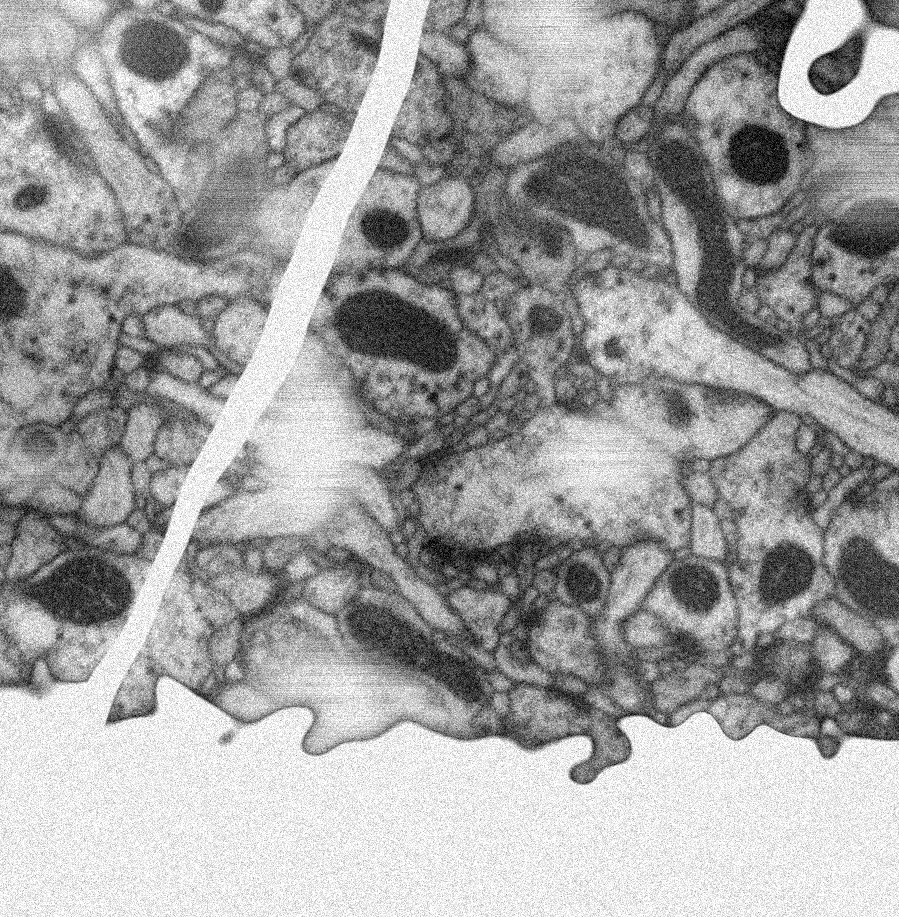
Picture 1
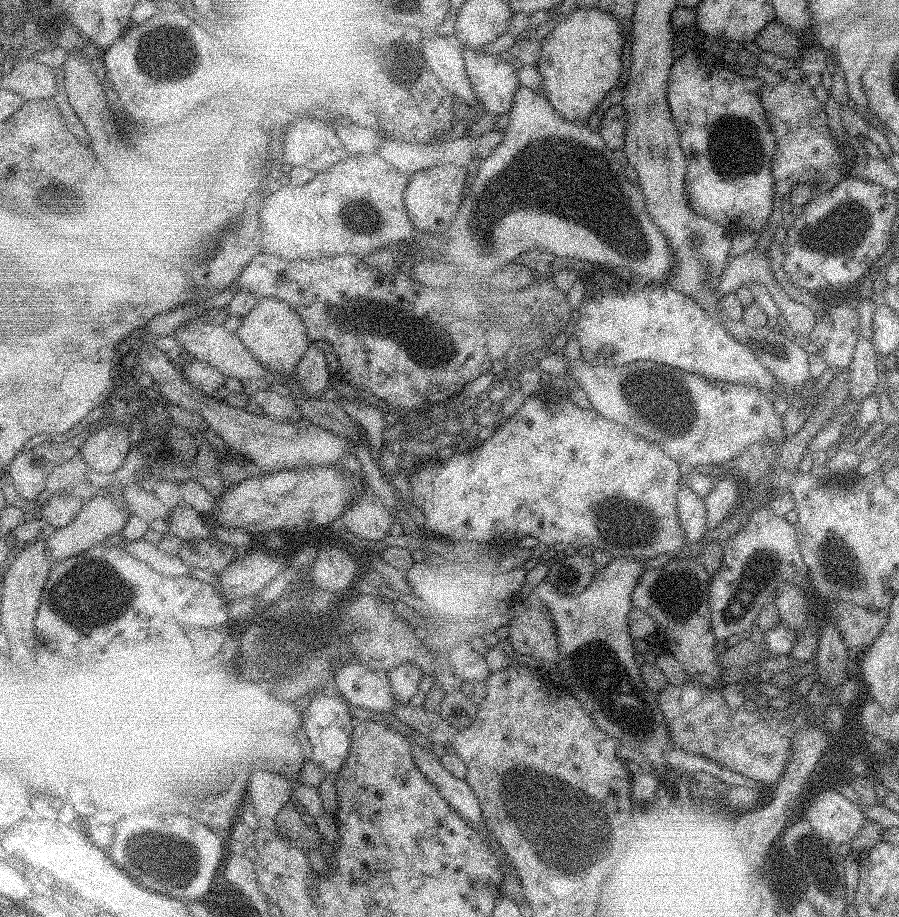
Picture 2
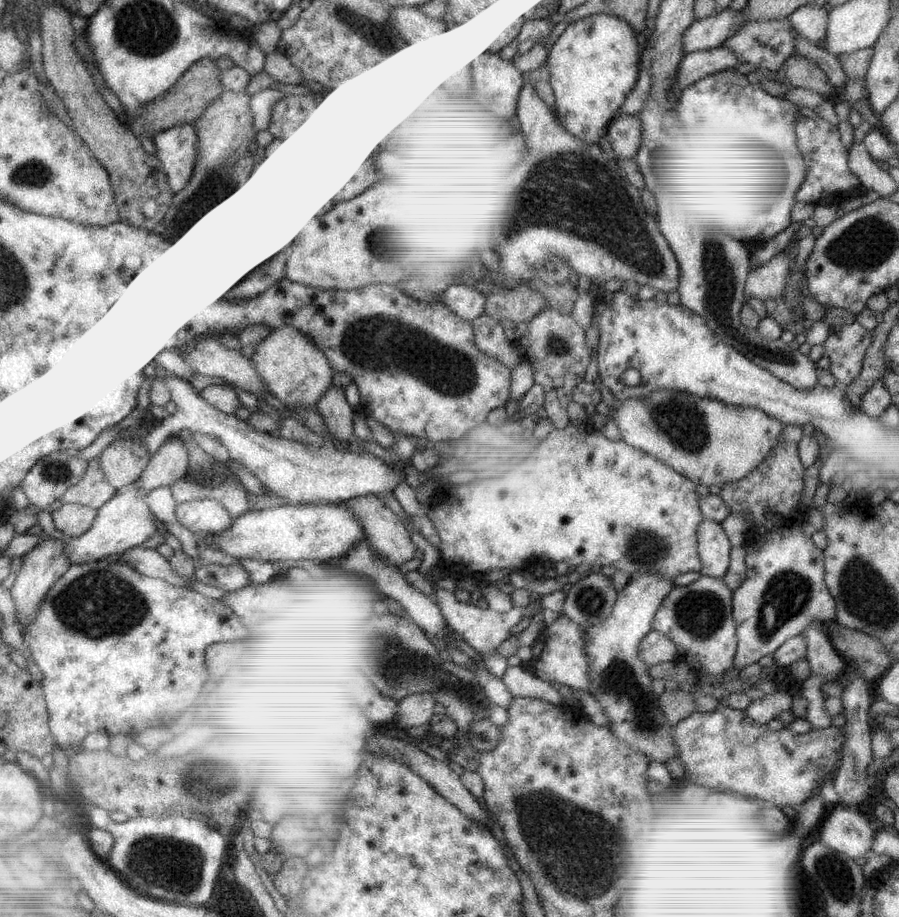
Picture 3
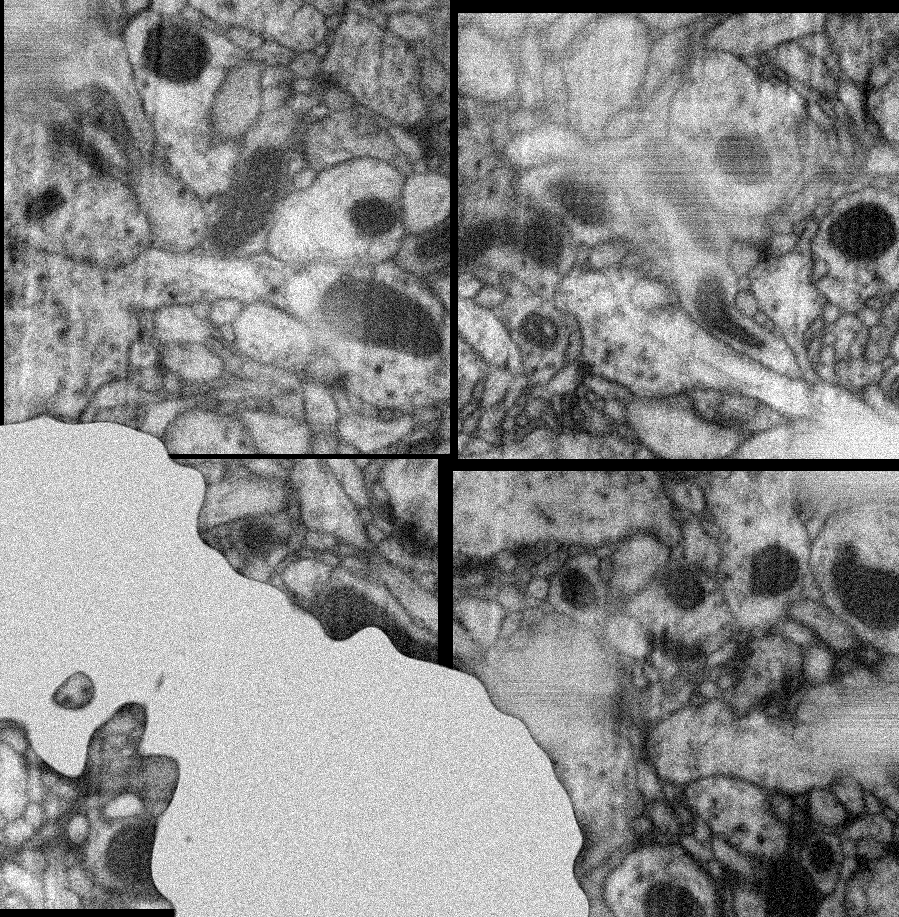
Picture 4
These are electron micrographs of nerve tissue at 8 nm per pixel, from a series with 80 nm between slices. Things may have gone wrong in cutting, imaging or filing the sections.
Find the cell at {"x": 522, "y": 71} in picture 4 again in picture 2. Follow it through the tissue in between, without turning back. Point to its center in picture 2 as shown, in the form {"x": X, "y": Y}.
{"x": 552, "y": 187}

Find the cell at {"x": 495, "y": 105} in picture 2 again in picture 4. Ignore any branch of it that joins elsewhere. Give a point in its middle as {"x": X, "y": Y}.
{"x": 479, "y": 66}

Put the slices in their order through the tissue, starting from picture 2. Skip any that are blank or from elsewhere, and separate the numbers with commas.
2, 3, 1, 4

